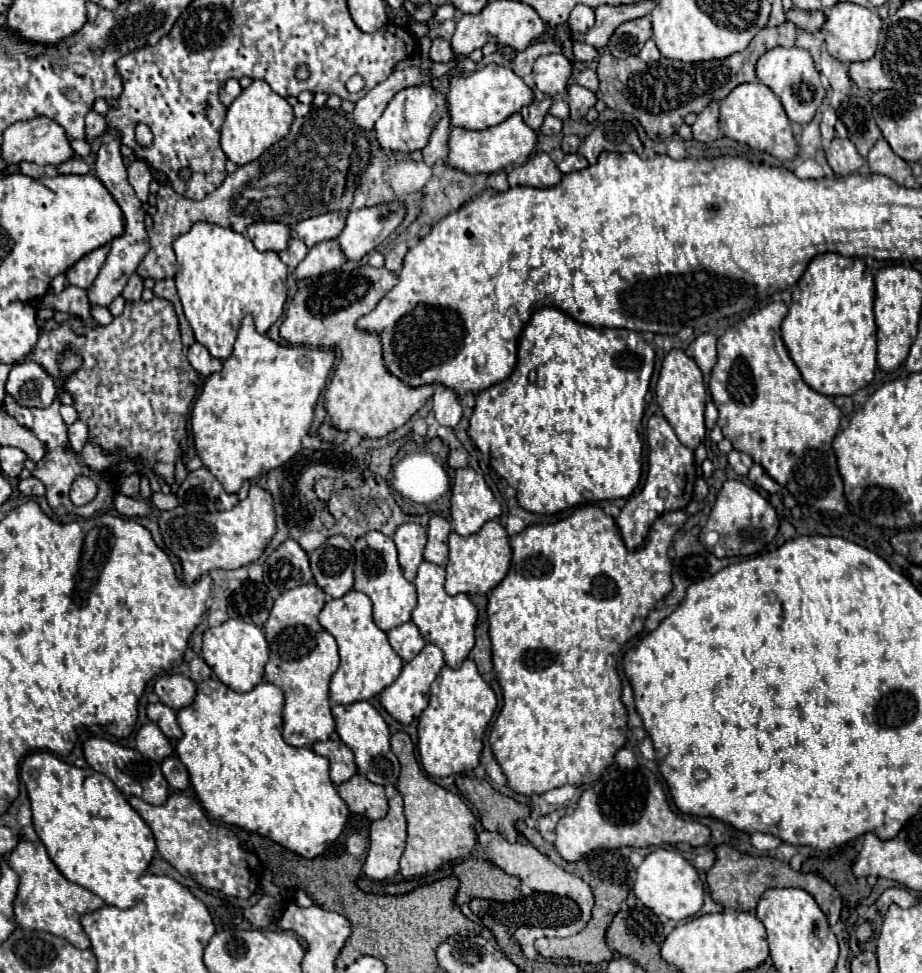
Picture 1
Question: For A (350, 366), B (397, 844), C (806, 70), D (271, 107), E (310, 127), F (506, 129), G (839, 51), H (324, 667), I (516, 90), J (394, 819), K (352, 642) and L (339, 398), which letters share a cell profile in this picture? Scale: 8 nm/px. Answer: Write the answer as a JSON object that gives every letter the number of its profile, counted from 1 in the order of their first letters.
{"A":1,"B":2,"C":3,"D":4,"E":5,"F":6,"G":7,"H":8,"I":9,"J":2,"K":10,"L":1}

